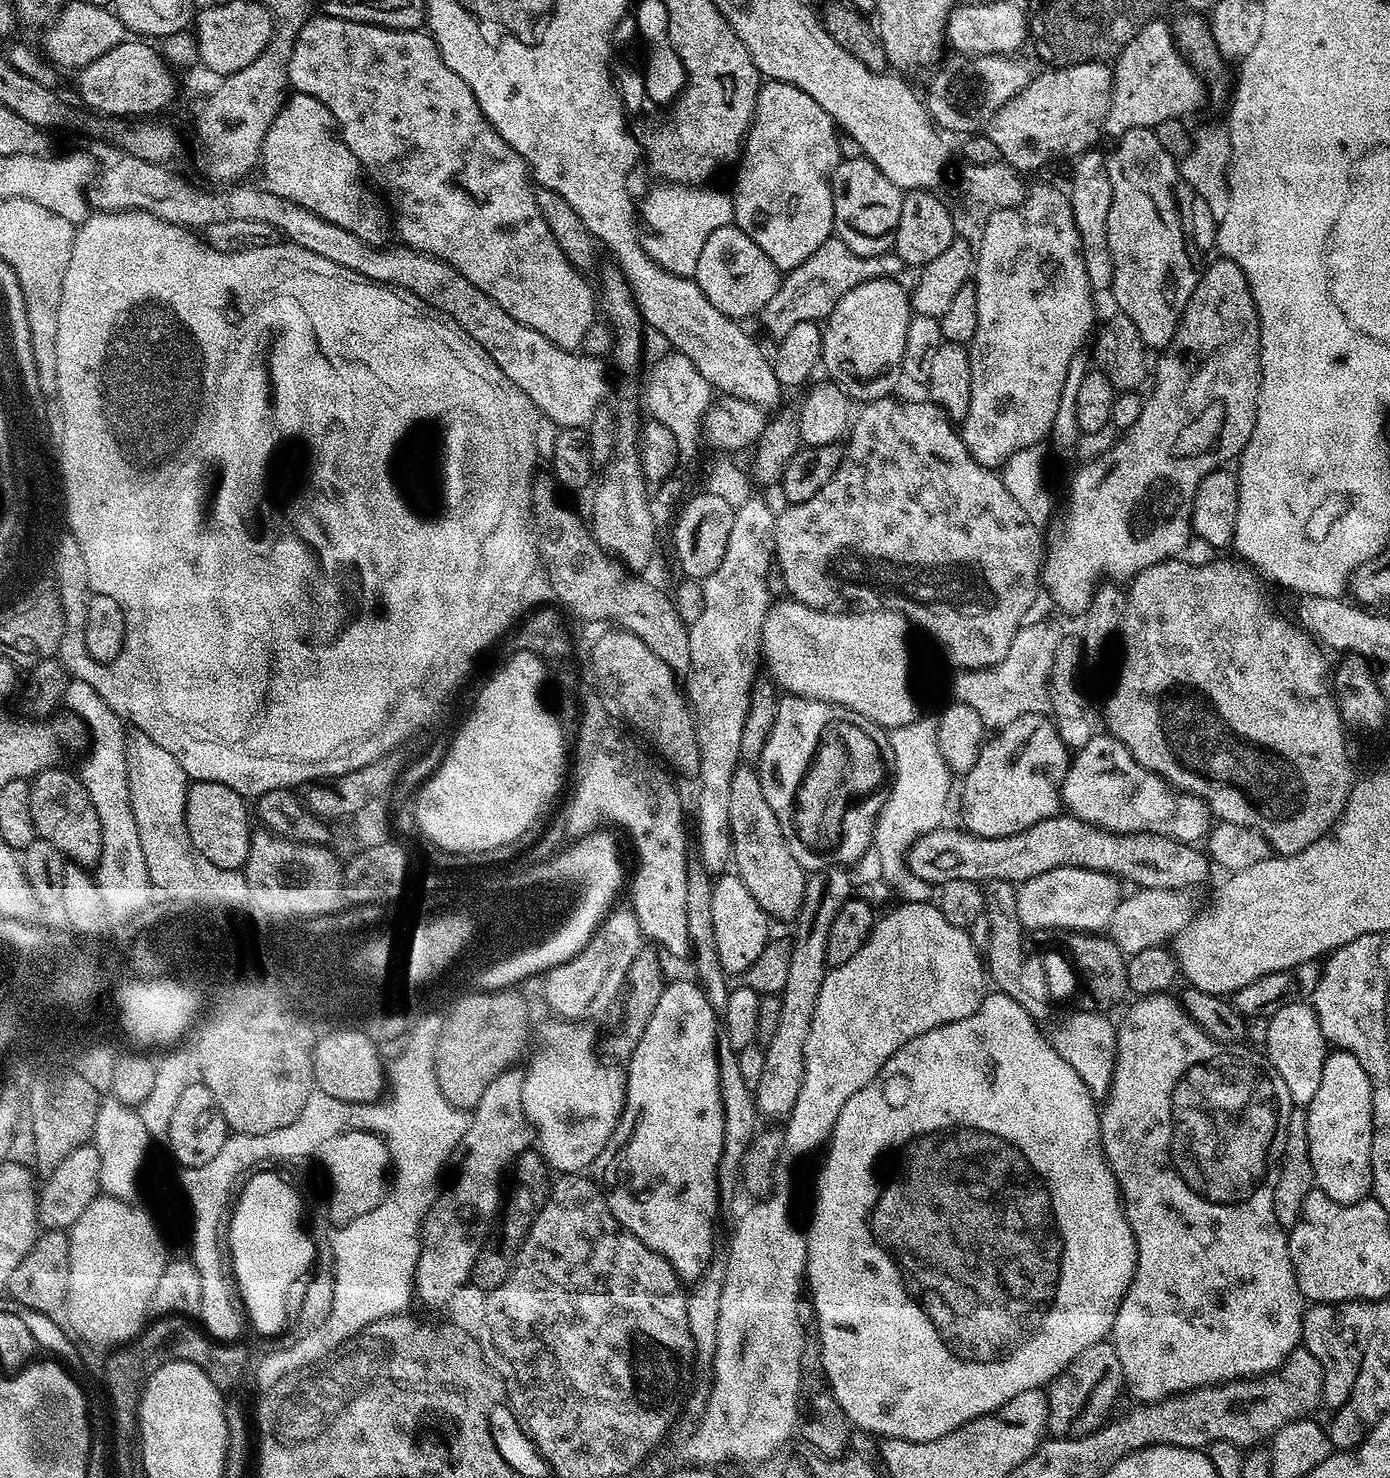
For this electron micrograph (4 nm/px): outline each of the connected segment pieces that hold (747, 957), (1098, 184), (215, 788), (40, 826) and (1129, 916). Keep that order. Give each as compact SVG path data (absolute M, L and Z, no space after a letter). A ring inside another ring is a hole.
M735 874L721 875L715 881L711 909L718 958L721 959L724 971L728 974L744 973L748 967L754 965L759 954L768 944L770 917L762 910L762 906L758 906L758 902L754 902L754 894L750 894L750 890L746 890L744 883Z
M1093 150L1084 153L1075 161L1076 169L1072 172L1072 188L1070 199L1074 210L1074 222L1078 226L1078 234L1082 242L1082 258L1086 262L1086 278L1090 282L1093 293L1107 293L1112 287L1114 266L1108 249L1106 238L1106 218L1110 214L1112 186L1106 163L1105 153Z
M197 780L188 785L185 800L186 830L198 854L222 870L243 869L248 857L253 829L248 828L250 804L247 802L241 793L230 790L230 786L222 786L222 782Z
M64 766L47 768L30 780L30 818L34 818L34 826L39 839L50 842L64 855L65 861L79 866L85 870L95 869L102 854L102 829L99 826L98 814L95 813L94 805L90 800L86 786L75 771L67 772Z
M1140 888L1133 896L1125 895L1114 910L1114 918L1108 923L1107 935L1128 958L1137 955L1140 950L1167 945L1192 921L1192 894L1186 888Z

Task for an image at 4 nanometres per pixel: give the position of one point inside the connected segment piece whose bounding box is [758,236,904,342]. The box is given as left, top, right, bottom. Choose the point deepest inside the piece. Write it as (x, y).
(809, 292)

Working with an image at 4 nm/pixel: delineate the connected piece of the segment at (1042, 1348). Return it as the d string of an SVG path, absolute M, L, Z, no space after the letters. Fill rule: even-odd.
M995 990L989 991L984 997L982 1006L970 1018L962 1018L958 1022L950 1022L946 1026L938 1026L926 1034L918 1034L918 1038L910 1038L886 1066L882 1066L879 1074L858 1094L850 1097L850 1102L842 1106L842 1114L838 1114L838 1122L834 1126L830 1139L827 1141L826 1149L828 1153L824 1156L824 1165L820 1168L820 1177L816 1180L816 1197L812 1200L812 1217L806 1220L806 1235L808 1238L808 1258L806 1261L806 1288L812 1291L810 1303L814 1309L814 1324L818 1329L820 1337L820 1349L822 1350L822 1362L826 1366L828 1375L828 1385L832 1388L834 1398L838 1406L846 1414L849 1425L861 1428L864 1432L873 1432L876 1438L902 1438L915 1444L930 1442L934 1438L942 1438L942 1434L950 1434L955 1428L961 1428L966 1422L970 1422L979 1416L990 1414L1014 1394L1023 1394L1026 1390L1035 1388L1044 1388L1052 1383L1053 1378L1062 1374L1082 1350L1086 1350L1095 1344L1105 1343L1111 1337L1114 1318L1118 1314L1118 1306L1134 1278L1136 1269L1136 1243L1134 1234L1128 1225L1128 1219L1124 1217L1124 1209L1120 1198L1120 1187L1116 1185L1114 1174L1110 1170L1108 1160L1104 1156L1104 1147L1100 1145L1100 1113L1098 1111L1097 1101L1086 1090L1086 1082L1074 1074L1074 1066L1070 1062L1062 1059L1062 1054L1054 1050L1051 1039L1047 1035L1040 1033L1041 1025L1014 1002L1004 992Z

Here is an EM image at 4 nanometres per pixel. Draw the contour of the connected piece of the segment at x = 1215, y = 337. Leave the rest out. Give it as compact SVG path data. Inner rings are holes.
M1216 258L1216 261L1207 269L1203 269L1199 282L1196 284L1194 294L1186 306L1186 310L1180 319L1178 330L1174 338L1168 343L1168 347L1159 353L1160 361L1155 361L1154 376L1156 381L1152 384L1152 393L1147 393L1142 415L1134 426L1130 426L1117 439L1113 448L1106 450L1100 456L1089 459L1072 476L1072 485L1068 488L1068 513L1064 516L1060 528L1056 528L1046 540L1044 562L1040 566L1039 583L1048 591L1048 596L1064 612L1076 618L1083 617L1090 606L1091 598L1102 582L1128 582L1137 576L1142 570L1146 570L1155 564L1162 564L1166 560L1179 557L1180 551L1188 544L1188 539L1193 539L1192 531L1192 507L1194 506L1194 494L1198 494L1198 486L1206 474L1223 469L1227 460L1235 461L1240 456L1244 447L1250 442L1251 432L1255 428L1256 403L1260 388L1260 319L1256 303L1252 297L1252 288L1248 285L1248 279L1233 260Z

